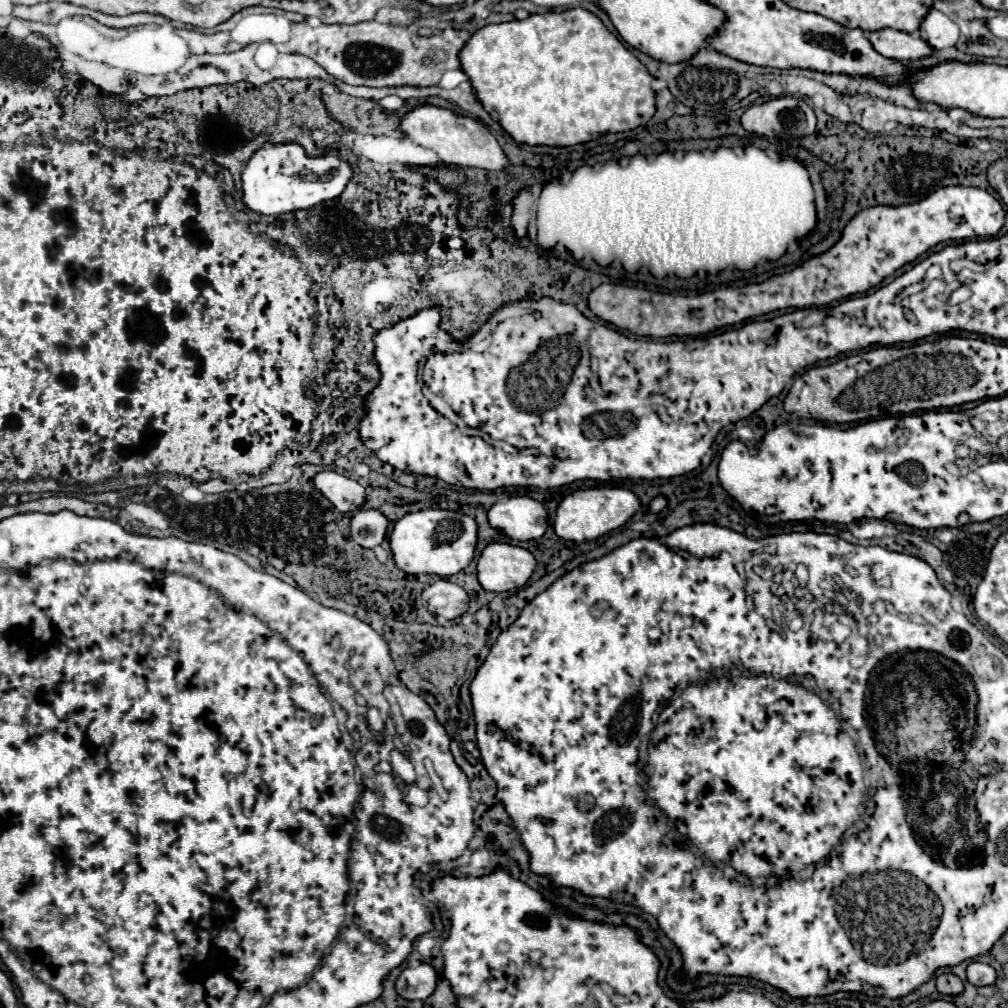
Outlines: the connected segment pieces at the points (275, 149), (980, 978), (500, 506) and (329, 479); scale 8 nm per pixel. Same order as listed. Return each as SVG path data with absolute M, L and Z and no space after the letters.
M266 142L242 168L242 202L258 214L284 214L312 208L324 200L338 198L352 176L352 164L336 148L326 148L320 156L308 156L298 142Z
M972 962L966 970L966 976L968 976L968 982L972 982L974 986L988 986L996 980L994 968L986 962Z
M514 496L496 502L488 510L488 522L494 530L500 530L508 538L528 542L540 538L546 532L548 514L540 502L528 496Z
M318 472L314 476L314 486L322 492L340 512L352 512L364 504L364 488L342 474Z

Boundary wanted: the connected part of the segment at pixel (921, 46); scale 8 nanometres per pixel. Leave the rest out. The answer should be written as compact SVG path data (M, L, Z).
M884 28L876 32L868 32L866 36L878 54L892 60L908 62L932 54L932 48L918 34L906 34L900 30Z

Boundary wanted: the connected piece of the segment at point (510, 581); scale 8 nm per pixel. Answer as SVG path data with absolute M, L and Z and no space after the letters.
M488 544L478 560L478 580L484 590L508 592L522 588L536 568L534 556L514 544Z

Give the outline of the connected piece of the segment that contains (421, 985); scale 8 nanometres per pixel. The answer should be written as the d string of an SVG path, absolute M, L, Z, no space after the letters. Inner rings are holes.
M428 964L408 966L396 980L396 992L404 1000L426 1000L436 988L436 970Z

